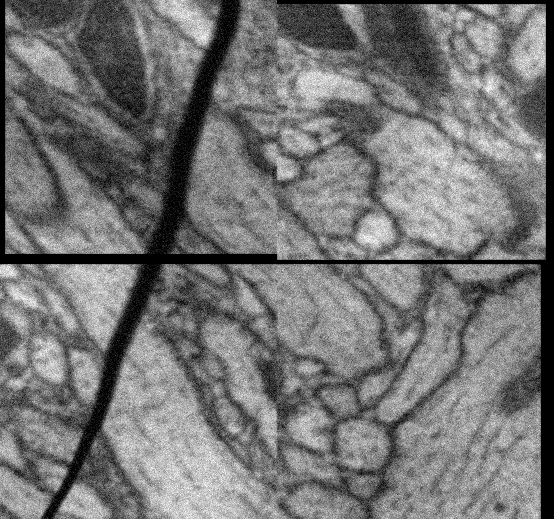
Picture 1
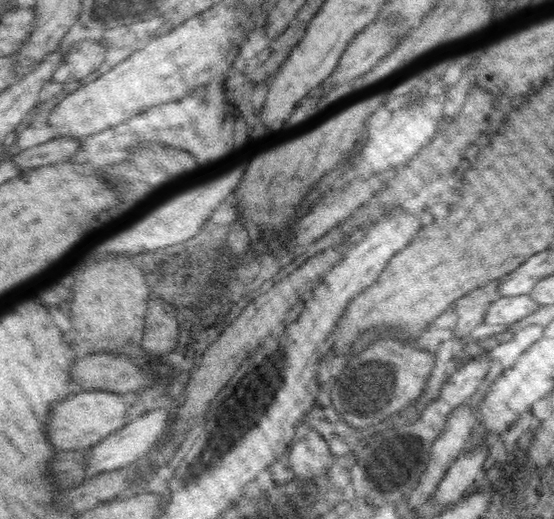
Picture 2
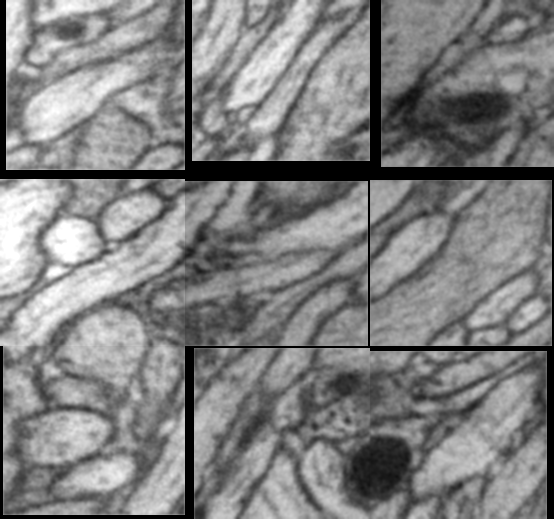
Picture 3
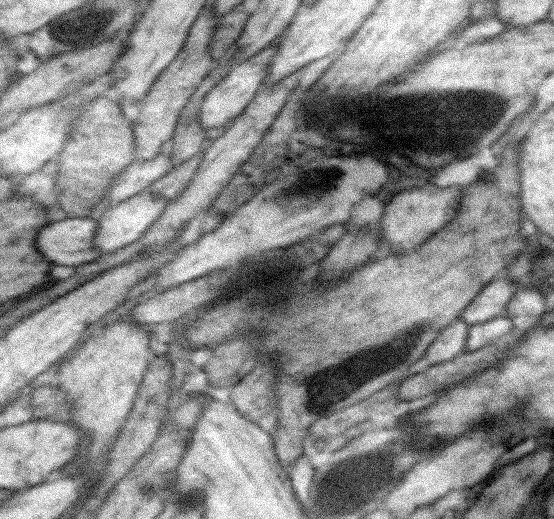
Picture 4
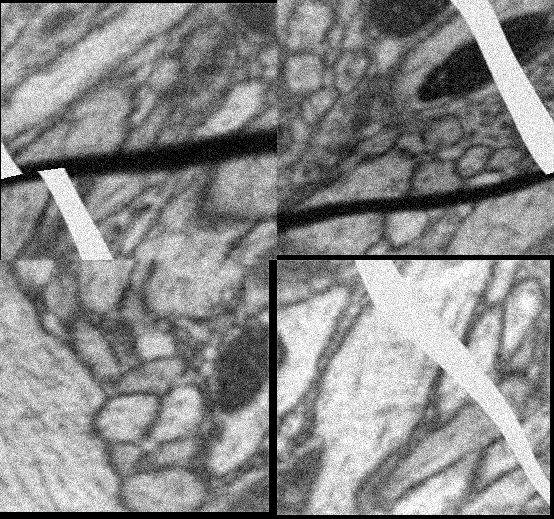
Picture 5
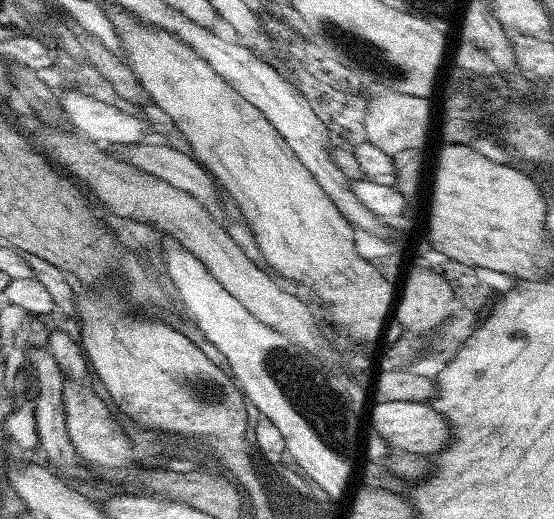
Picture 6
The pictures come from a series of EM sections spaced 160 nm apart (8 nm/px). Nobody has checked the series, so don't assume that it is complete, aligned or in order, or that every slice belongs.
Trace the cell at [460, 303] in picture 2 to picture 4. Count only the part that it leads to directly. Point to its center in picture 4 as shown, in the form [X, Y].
[451, 343]

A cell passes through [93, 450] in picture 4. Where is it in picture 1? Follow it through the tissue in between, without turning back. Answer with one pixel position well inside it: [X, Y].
[396, 274]

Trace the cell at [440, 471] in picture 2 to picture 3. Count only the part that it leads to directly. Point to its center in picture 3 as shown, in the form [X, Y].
[387, 510]

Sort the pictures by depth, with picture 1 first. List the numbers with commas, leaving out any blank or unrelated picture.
1, 5, 6, 2, 3, 4

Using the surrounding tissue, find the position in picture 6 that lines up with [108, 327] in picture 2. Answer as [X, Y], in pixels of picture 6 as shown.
[429, 346]

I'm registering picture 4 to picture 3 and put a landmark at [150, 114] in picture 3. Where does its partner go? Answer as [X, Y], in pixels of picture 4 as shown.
[151, 114]

